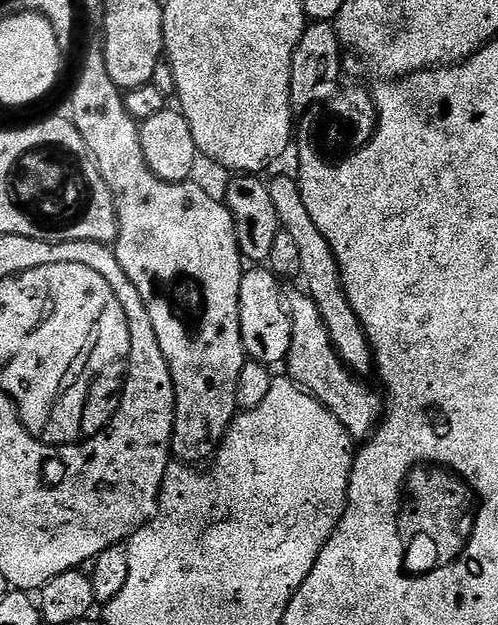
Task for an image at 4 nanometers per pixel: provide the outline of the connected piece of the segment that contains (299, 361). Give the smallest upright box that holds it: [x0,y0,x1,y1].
[285,290,385,441]

